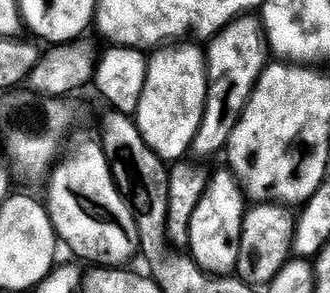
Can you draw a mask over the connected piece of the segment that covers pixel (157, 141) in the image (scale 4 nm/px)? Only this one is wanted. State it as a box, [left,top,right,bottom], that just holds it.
[134,42,208,162]

